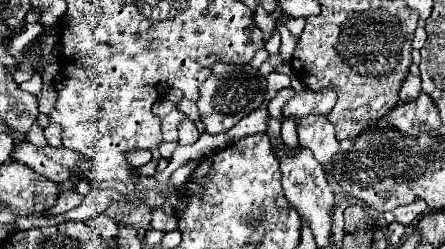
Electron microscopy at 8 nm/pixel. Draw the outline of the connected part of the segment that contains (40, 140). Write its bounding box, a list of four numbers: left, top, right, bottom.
[25,121,48,147]

